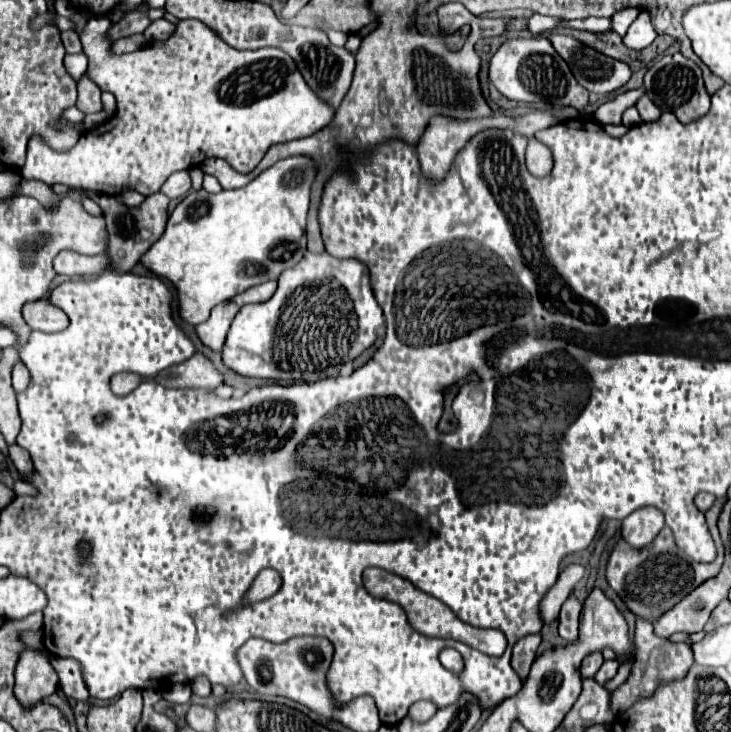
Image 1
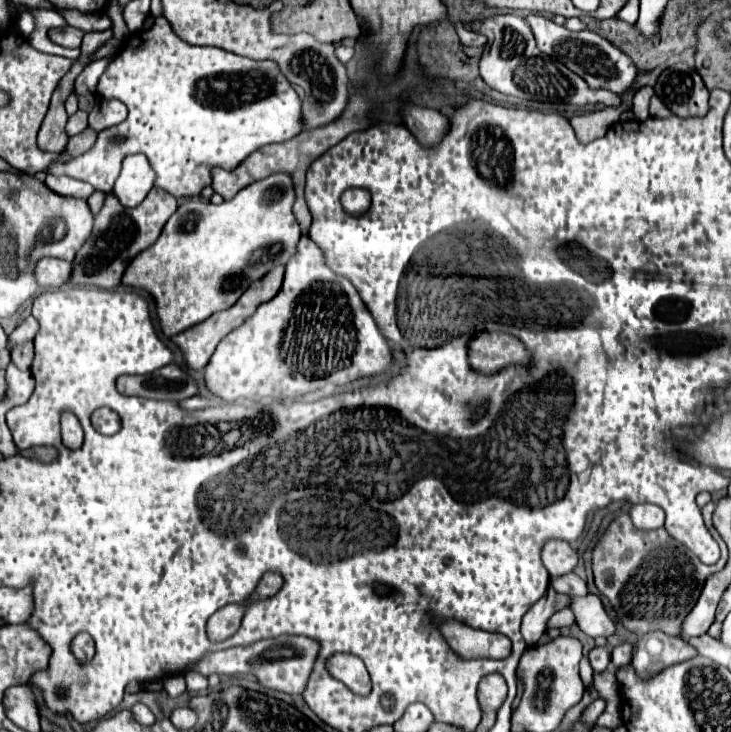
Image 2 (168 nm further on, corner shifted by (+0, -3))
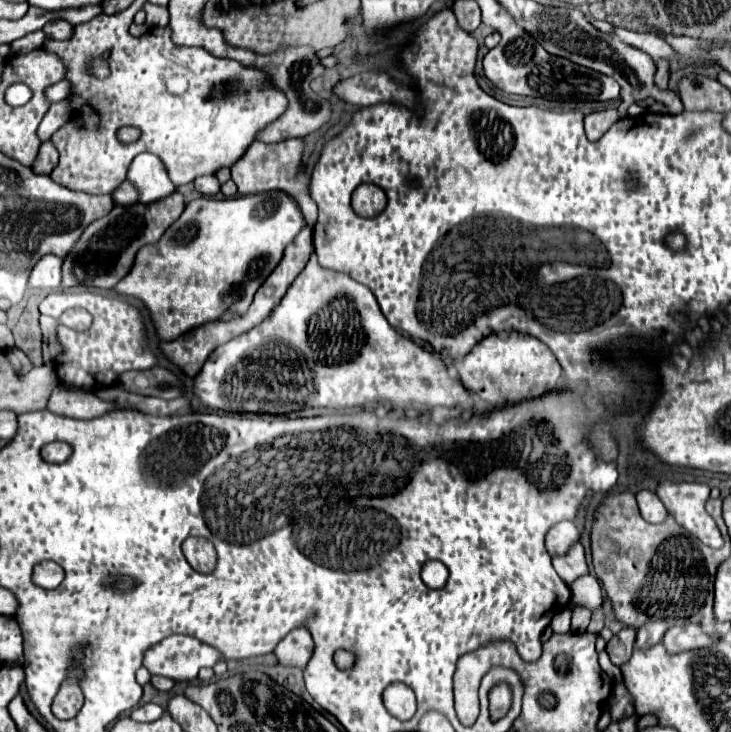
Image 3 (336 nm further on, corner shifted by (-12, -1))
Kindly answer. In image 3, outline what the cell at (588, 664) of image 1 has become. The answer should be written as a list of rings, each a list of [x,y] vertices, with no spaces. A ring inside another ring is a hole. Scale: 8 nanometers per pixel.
[[[624,627],[606,643],[606,651],[608,651],[614,665],[620,667],[630,659],[632,651],[634,651],[634,641],[636,641],[636,629]]]

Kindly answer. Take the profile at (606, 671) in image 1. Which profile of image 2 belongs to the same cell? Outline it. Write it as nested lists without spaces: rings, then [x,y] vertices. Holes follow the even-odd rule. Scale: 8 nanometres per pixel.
[[[622,643],[622,645],[614,647],[614,651],[612,651],[610,669],[612,669],[612,671],[616,671],[616,669],[620,669],[620,667],[628,665],[628,663],[630,663],[630,659],[632,659],[632,645],[630,645],[630,643]]]

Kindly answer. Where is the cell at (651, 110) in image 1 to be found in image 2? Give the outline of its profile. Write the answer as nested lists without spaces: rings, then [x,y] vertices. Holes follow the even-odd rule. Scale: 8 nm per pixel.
[[[620,103],[618,107],[604,107],[600,111],[590,113],[590,115],[572,117],[570,123],[572,123],[578,139],[582,143],[590,143],[590,141],[602,137],[610,129],[610,125],[614,125],[614,121],[618,121],[618,117],[628,109],[630,109],[628,105]],[[602,113],[604,113],[604,117],[602,117]]]

